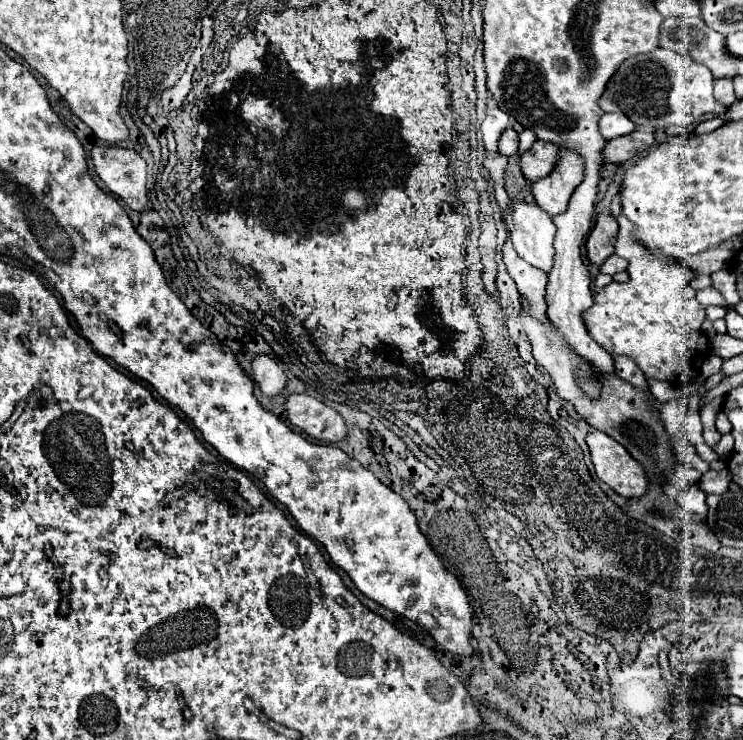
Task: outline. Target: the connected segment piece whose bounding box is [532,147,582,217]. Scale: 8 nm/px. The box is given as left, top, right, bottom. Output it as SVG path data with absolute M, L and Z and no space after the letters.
M560 147L560 165L544 179L532 183L532 195L550 217L566 211L574 187L582 181L582 157Z

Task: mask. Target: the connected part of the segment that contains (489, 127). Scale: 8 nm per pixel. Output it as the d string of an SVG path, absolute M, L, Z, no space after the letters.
M488 97L488 115L482 123L482 139L484 139L484 147L490 155L498 153L498 139L506 127L508 127L508 115L498 109L498 105L492 101L492 97Z

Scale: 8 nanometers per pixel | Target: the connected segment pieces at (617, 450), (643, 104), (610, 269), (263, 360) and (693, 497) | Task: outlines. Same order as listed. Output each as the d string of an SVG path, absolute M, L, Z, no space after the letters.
M596 429L586 435L586 443L592 455L596 475L608 487L624 497L644 495L646 475L642 471L642 465L634 461L620 443Z
M658 47L652 53L630 57L620 65L620 69L610 79L610 89L606 85L606 91L600 97L600 107L610 113L622 111L636 125L654 129L664 129L670 125L688 127L706 113L722 115L726 111L726 107L718 105L714 99L712 89L714 77L708 67Z
M610 255L602 265L600 265L600 273L608 273L614 275L618 271L626 271L628 269L628 261L618 257L618 255Z
M258 353L252 357L252 379L266 397L276 397L288 387L284 369L270 353Z
M696 485L680 491L680 495L678 495L678 503L682 507L688 507L694 515L700 515L700 517L708 515L708 507L706 507L704 499L706 499L706 495Z

